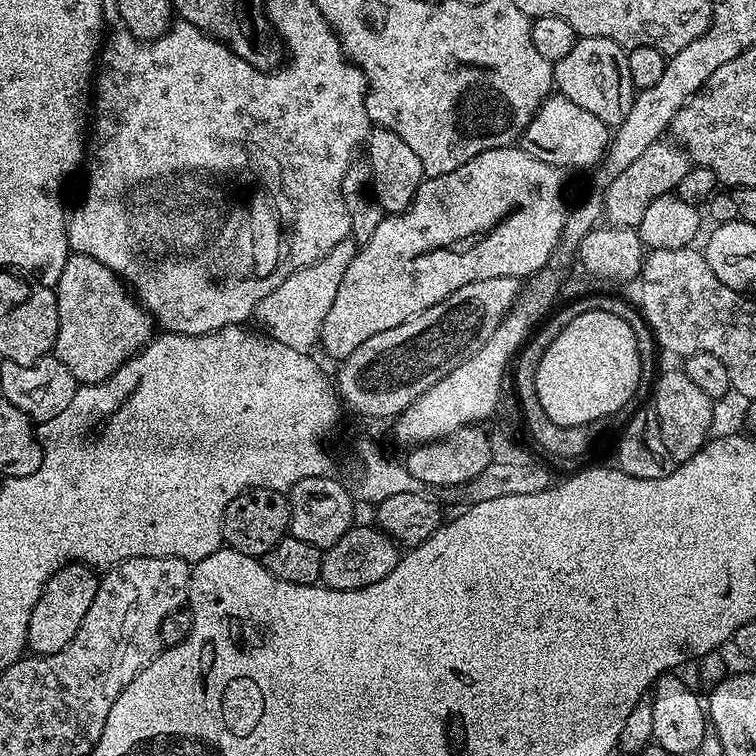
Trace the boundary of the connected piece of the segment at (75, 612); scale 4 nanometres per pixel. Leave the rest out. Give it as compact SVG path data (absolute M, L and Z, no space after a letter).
M73 562L62 566L44 584L38 602L34 602L34 610L28 623L27 651L34 656L58 654L58 650L66 650L78 634L82 626L82 618L86 618L86 610L90 610L90 602L94 602L94 594L98 594L100 576L88 569L84 562Z

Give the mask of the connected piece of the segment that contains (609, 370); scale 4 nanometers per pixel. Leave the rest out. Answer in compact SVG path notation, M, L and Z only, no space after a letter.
M609 312L578 314L535 366L536 393L546 418L558 426L596 424L628 404L640 384L640 344L622 318Z

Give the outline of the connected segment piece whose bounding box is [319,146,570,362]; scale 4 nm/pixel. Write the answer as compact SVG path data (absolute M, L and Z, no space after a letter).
M509 146L486 150L470 158L470 162L458 166L458 170L450 170L450 174L427 177L417 190L416 197L412 199L412 205L404 212L385 215L384 220L378 222L378 230L374 230L370 242L357 247L356 256L350 262L350 266L346 266L346 274L338 286L334 306L330 306L330 311L326 313L326 322L322 322L319 347L324 348L325 354L333 356L336 362L342 362L347 356L354 354L354 350L358 350L362 342L374 338L374 334L382 334L382 330L394 330L394 326L402 326L402 322L442 302L442 298L454 294L454 290L462 290L462 286L470 286L470 282L482 282L482 278L531 278L537 272L543 271L549 265L547 262L552 256L552 251L555 253L559 249L564 234L564 224L568 221L570 208L569 205L564 205L564 176L565 173L553 164L547 164L526 154L519 146Z

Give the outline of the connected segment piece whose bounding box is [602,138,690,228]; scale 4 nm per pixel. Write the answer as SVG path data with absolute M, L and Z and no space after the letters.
M661 138L654 146L646 146L646 151L635 162L630 162L630 166L626 166L626 170L622 170L622 174L618 174L608 188L603 189L603 219L619 228L636 228L642 220L642 214L646 214L646 206L650 206L654 198L675 193L678 182L689 167L688 153L675 142Z

